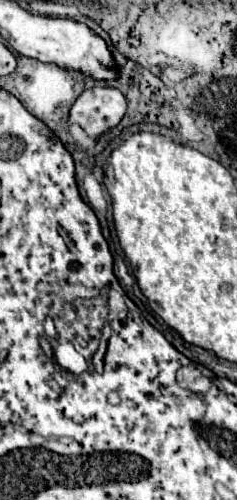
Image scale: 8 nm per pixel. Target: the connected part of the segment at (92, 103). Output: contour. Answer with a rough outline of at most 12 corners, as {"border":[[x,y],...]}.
{"border":[[86,89],[70,123],[98,141],[122,121],[118,89]]}

